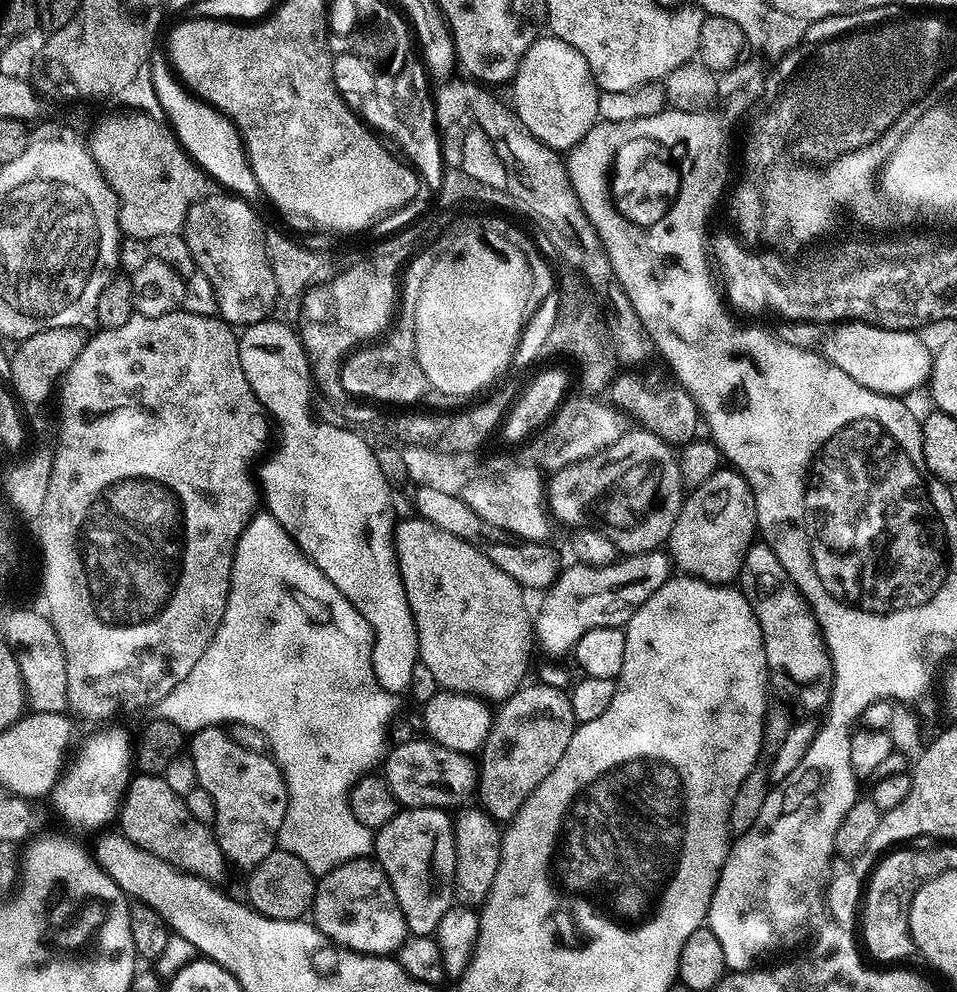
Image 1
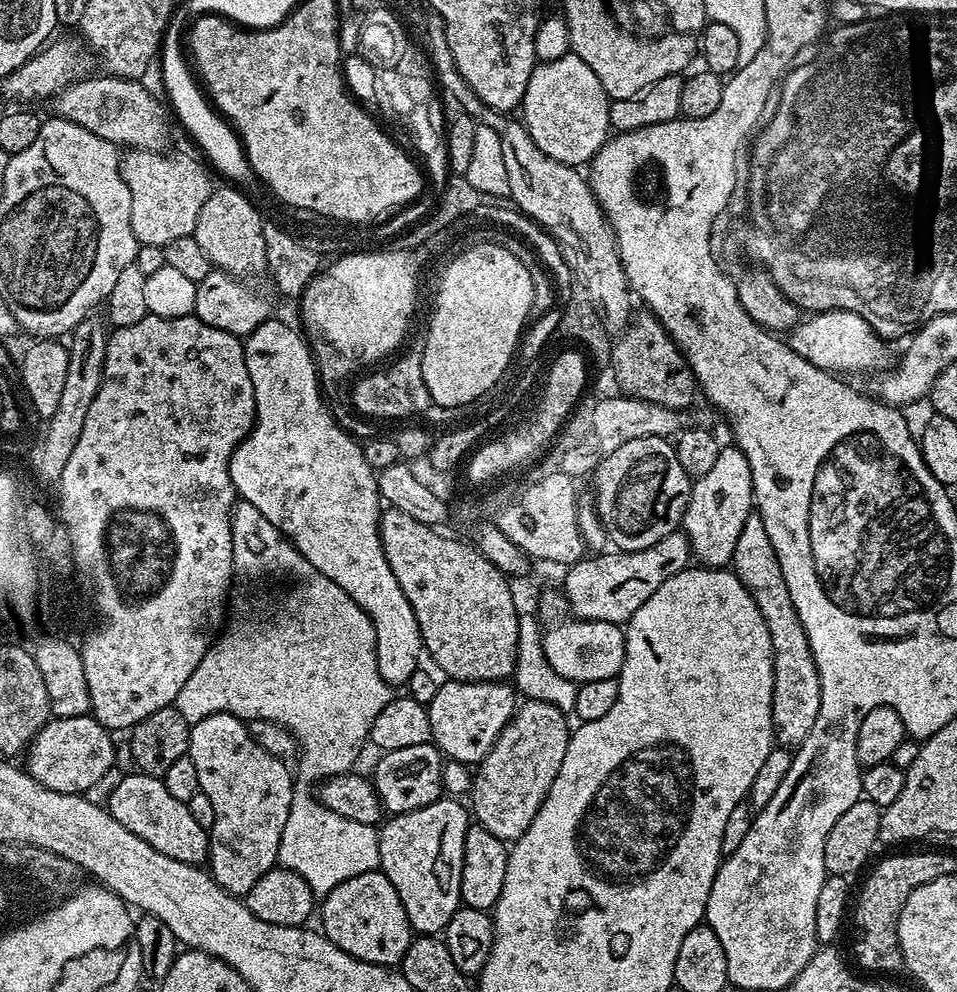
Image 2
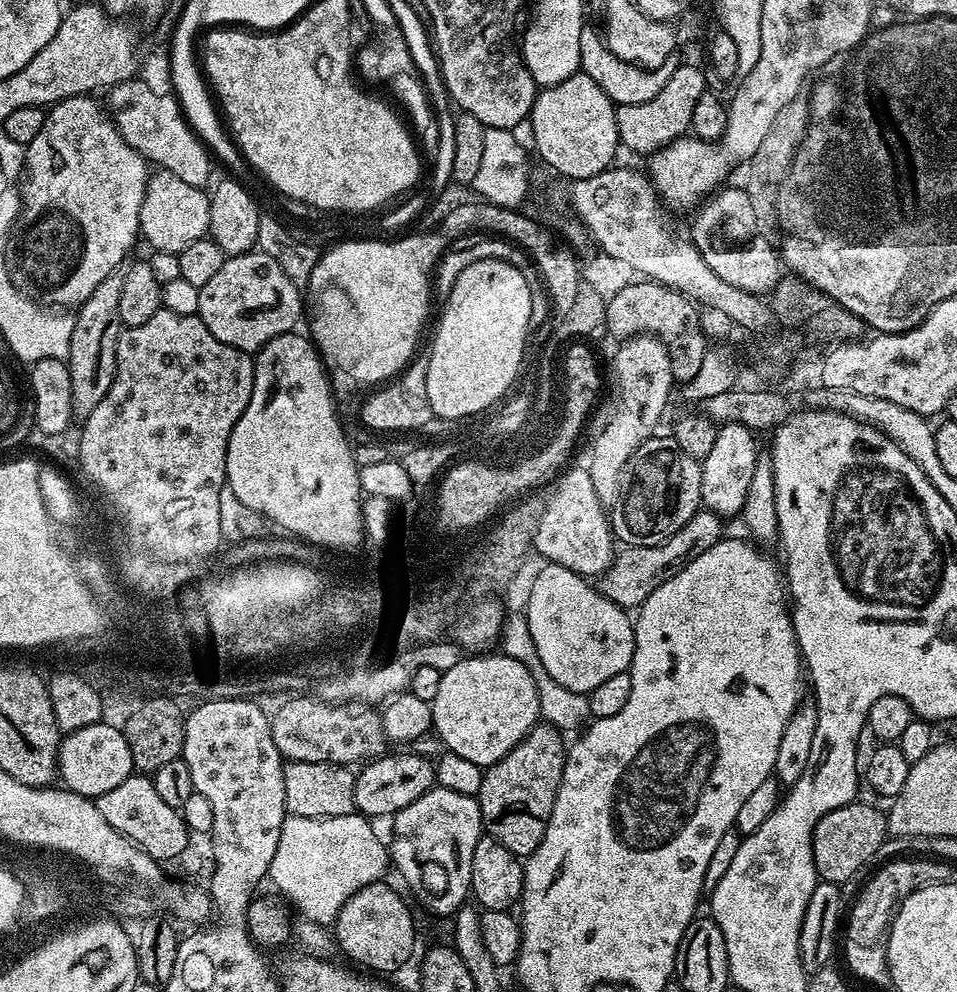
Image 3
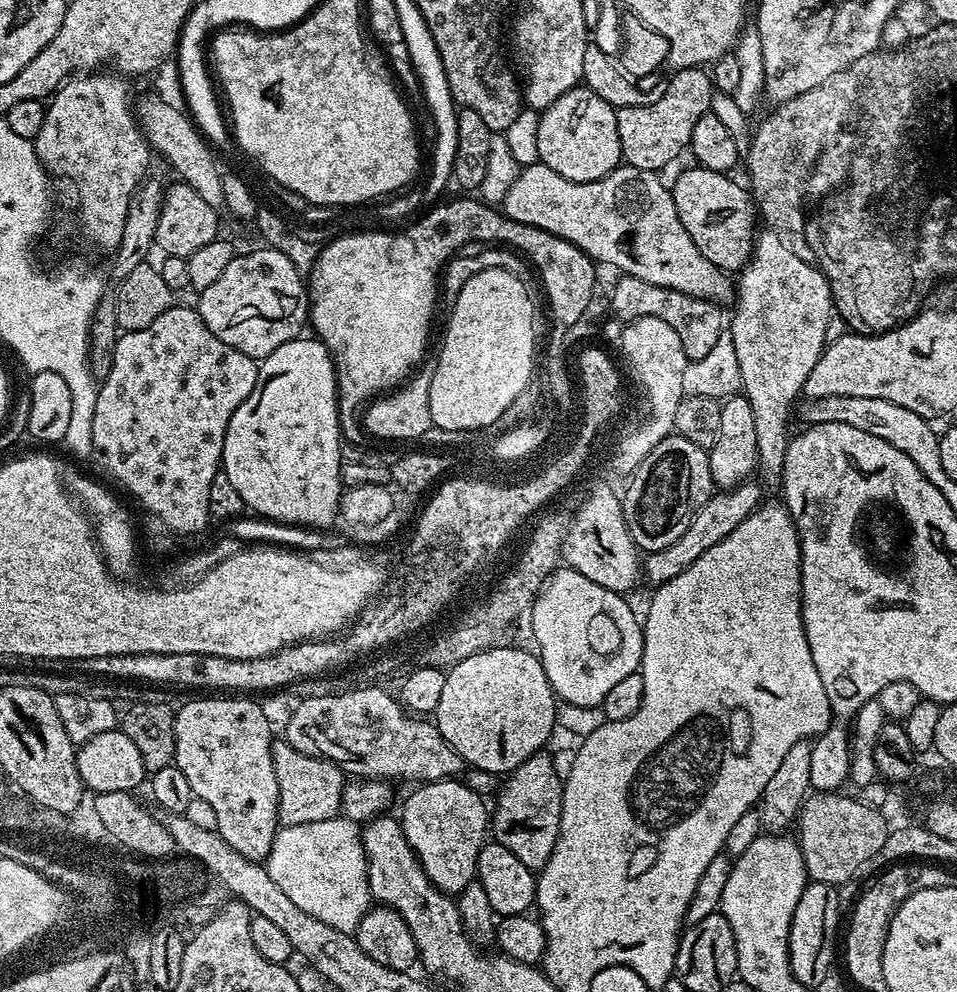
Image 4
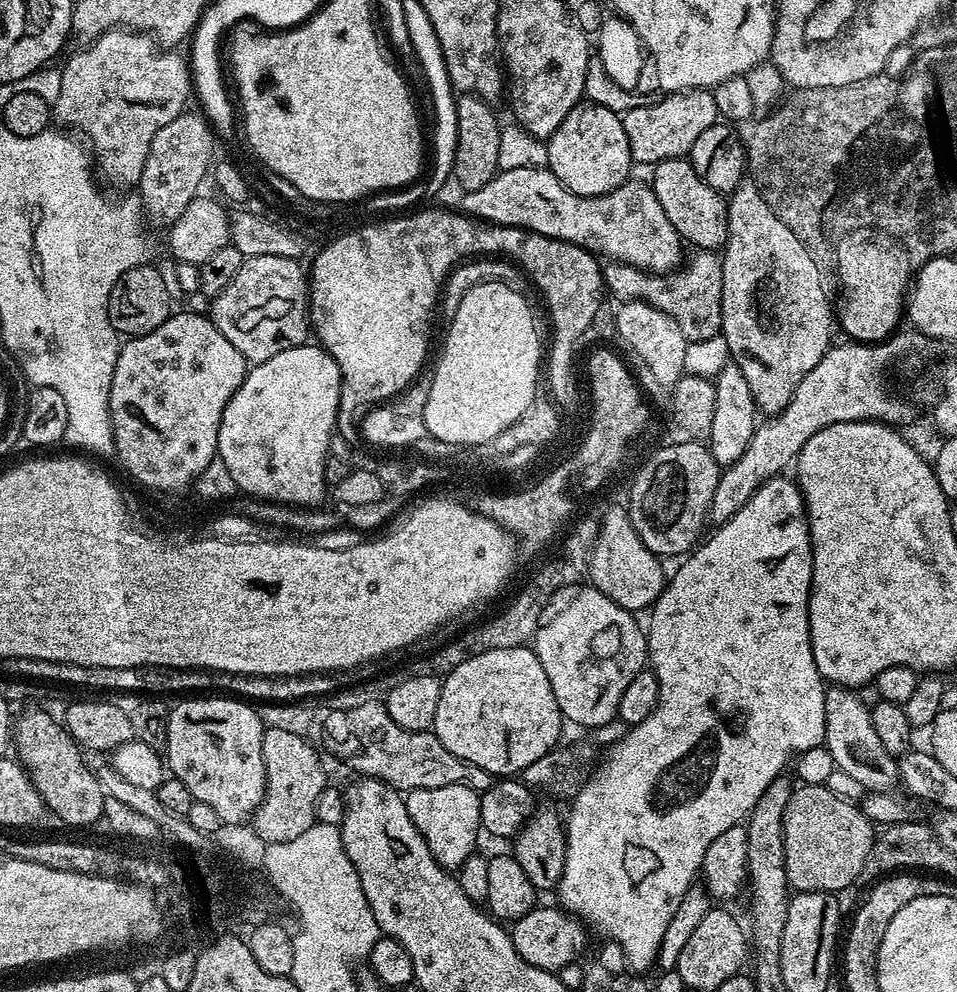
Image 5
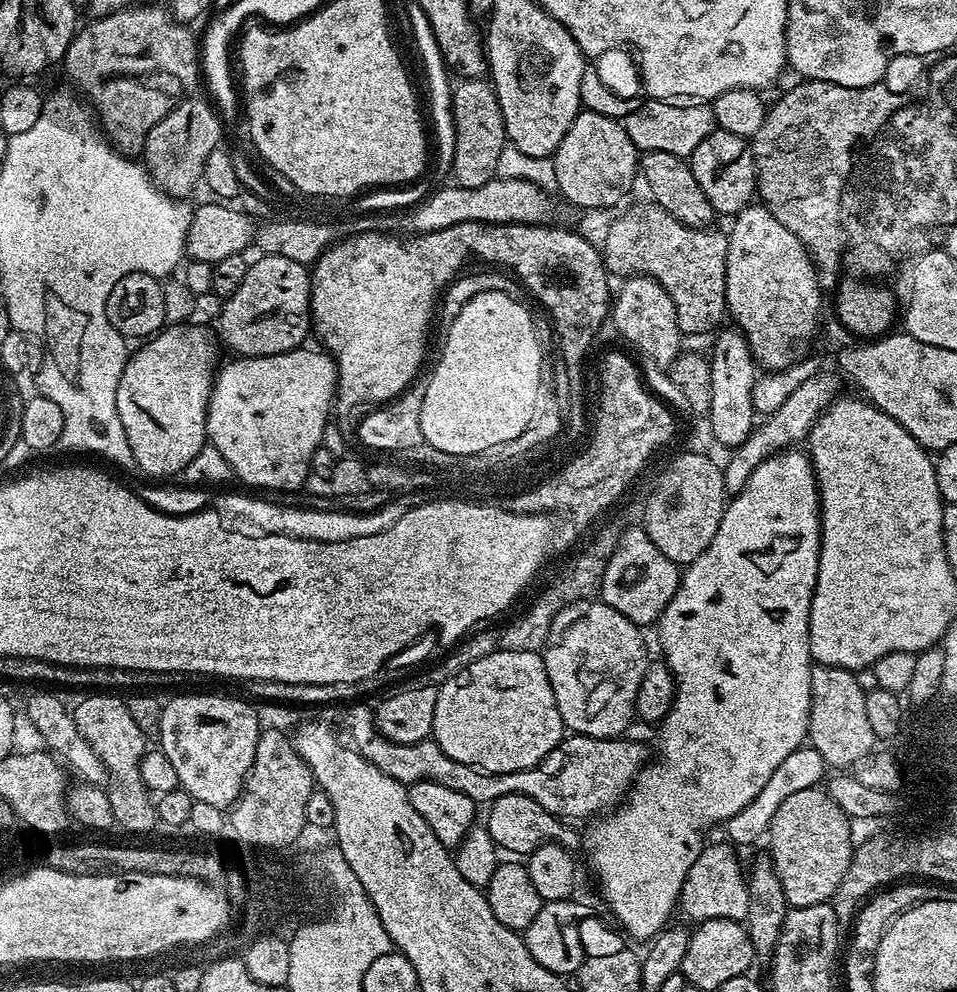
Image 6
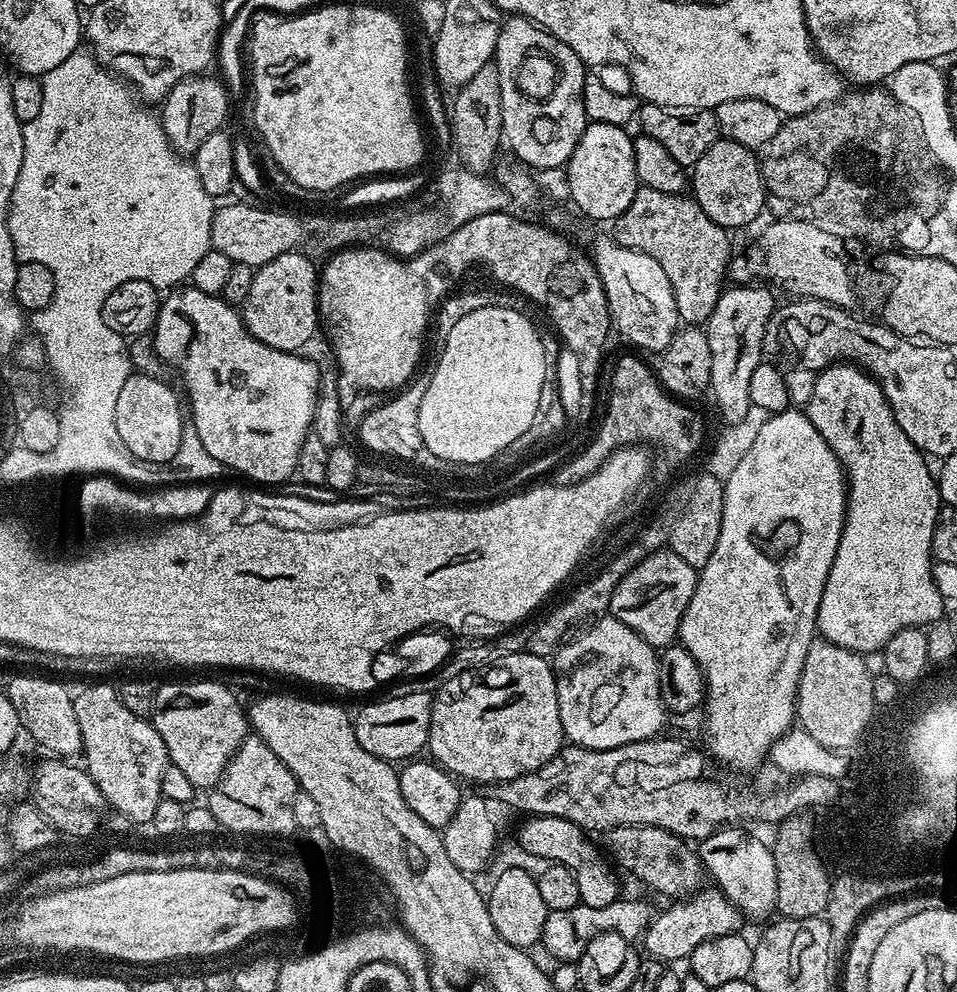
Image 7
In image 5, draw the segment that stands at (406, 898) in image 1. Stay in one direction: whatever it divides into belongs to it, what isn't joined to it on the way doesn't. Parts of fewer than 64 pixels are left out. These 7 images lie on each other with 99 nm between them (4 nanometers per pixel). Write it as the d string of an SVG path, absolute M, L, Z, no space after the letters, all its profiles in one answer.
M464 784L438 786L434 790L414 790L407 793L404 805L414 826L418 826L422 838L426 838L430 854L434 854L441 868L459 870L466 858L477 851L476 839L482 836L481 793L470 790Z

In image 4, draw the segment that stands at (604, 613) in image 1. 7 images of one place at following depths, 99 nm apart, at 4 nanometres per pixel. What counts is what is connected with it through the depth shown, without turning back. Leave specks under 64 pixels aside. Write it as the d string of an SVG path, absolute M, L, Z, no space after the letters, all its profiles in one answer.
M745 482L735 490L720 490L709 496L696 511L694 518L690 518L690 526L686 526L686 534L682 534L678 542L670 542L670 546L666 546L662 551L650 552L643 557L643 579L648 579L652 586L659 586L670 582L670 578L678 578L678 574L682 574L686 566L698 562L698 558L702 558L702 554L706 554L710 546L718 546L722 538L734 534L734 530L742 526L745 518L757 511L762 502L760 492L762 493L762 488L759 483Z

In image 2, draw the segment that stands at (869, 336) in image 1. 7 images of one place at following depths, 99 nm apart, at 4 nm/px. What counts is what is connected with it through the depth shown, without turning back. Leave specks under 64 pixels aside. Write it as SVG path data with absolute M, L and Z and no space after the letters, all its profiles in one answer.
M834 310L809 315L787 333L786 342L792 347L794 354L833 374L872 371L875 373L877 370L887 369L890 364L888 348L884 345L887 343L862 317L853 312Z

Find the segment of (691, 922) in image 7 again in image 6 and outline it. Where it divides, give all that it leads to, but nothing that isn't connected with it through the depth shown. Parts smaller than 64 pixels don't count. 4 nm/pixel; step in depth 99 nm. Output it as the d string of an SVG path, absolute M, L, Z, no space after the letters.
M705 843L704 849L698 854L694 866L686 874L686 882L680 891L679 911L691 922L713 920L714 918L730 918L731 920L747 921L750 910L748 897L748 879L745 869L740 869L740 860L736 857L737 849L731 843Z

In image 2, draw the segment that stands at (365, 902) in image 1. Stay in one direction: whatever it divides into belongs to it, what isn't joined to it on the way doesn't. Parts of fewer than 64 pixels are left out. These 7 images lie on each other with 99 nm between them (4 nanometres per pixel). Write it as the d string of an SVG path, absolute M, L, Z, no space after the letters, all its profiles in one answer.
M377 870L366 874L354 874L354 878L346 878L346 882L334 886L334 890L330 890L330 894L323 897L321 904L324 905L321 908L319 905L318 908L321 924L319 927L322 929L323 935L327 936L330 942L334 942L334 946L346 950L346 954L350 954L362 962L385 966L399 965L414 938L414 933L406 918L402 898L398 898L398 890L394 890L390 878L386 878L384 872Z

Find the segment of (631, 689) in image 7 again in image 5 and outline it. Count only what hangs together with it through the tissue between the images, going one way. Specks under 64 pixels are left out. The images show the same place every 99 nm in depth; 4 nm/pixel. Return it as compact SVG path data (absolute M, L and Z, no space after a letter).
M588 582L556 589L556 593L544 605L540 615L540 625L536 627L534 651L537 658L542 662L542 670L546 670L546 678L550 678L550 690L554 690L554 702L558 702L558 710L567 723L569 720L570 723L577 724L580 728L591 730L617 719L616 711L618 710L618 702L622 702L622 693L625 692L626 686L630 686L630 681L634 678L634 674L645 671L646 665L649 663L648 638L641 621L639 624L636 620L639 619L633 613L627 612L625 608L618 606L610 598L606 598L606 594L602 594Z

